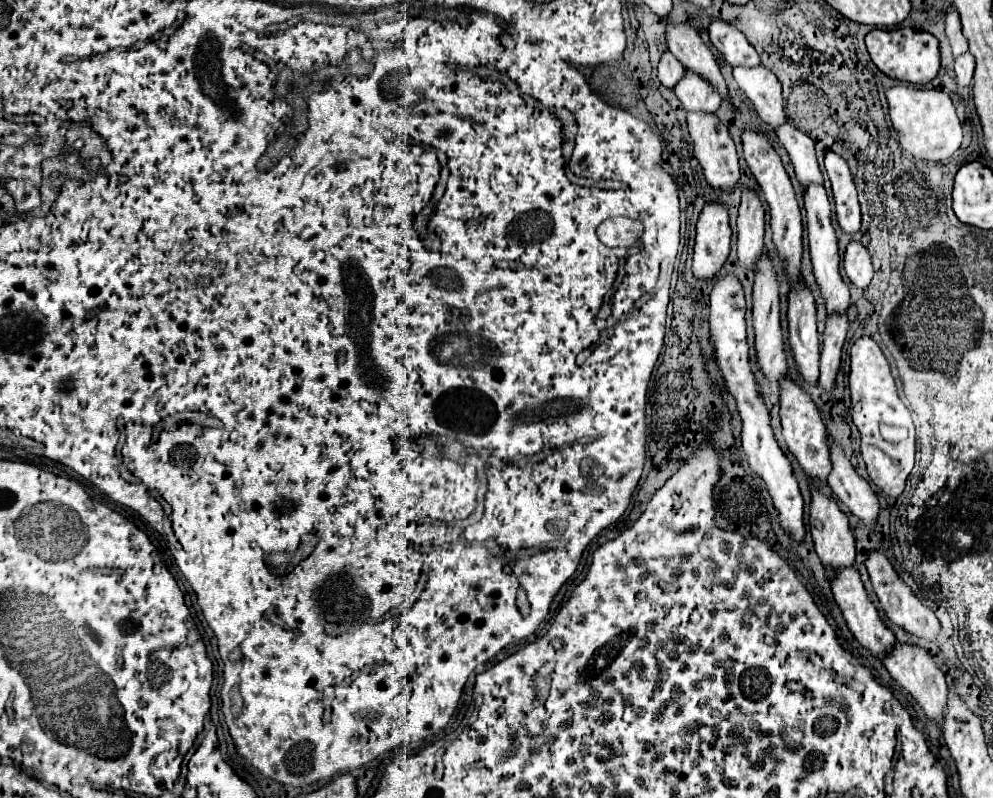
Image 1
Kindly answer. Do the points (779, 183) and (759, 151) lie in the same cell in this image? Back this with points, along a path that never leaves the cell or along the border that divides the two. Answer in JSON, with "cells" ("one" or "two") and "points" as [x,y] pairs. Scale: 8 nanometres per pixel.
{"cells":"one","points":[[775,164]]}

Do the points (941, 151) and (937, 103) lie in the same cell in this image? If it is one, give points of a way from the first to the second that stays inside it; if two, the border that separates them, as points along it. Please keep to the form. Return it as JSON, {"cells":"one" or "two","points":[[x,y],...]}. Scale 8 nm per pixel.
{"cells":"one","points":[[945,150]]}

